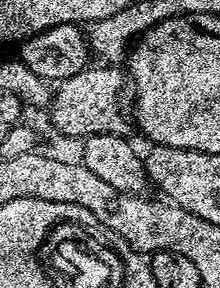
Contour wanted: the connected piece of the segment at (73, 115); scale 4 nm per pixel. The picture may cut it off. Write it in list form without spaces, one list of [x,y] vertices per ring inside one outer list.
[[[97,63],[92,67],[87,67],[83,71],[79,71],[79,75],[71,75],[66,81],[60,82],[52,90],[51,100],[47,106],[47,114],[49,113],[49,121],[62,133],[65,137],[77,137],[76,139],[84,139],[91,135],[119,135],[126,136],[131,129],[131,117],[125,114],[125,109],[121,106],[121,88],[126,88],[127,77],[120,68],[104,63]]]

